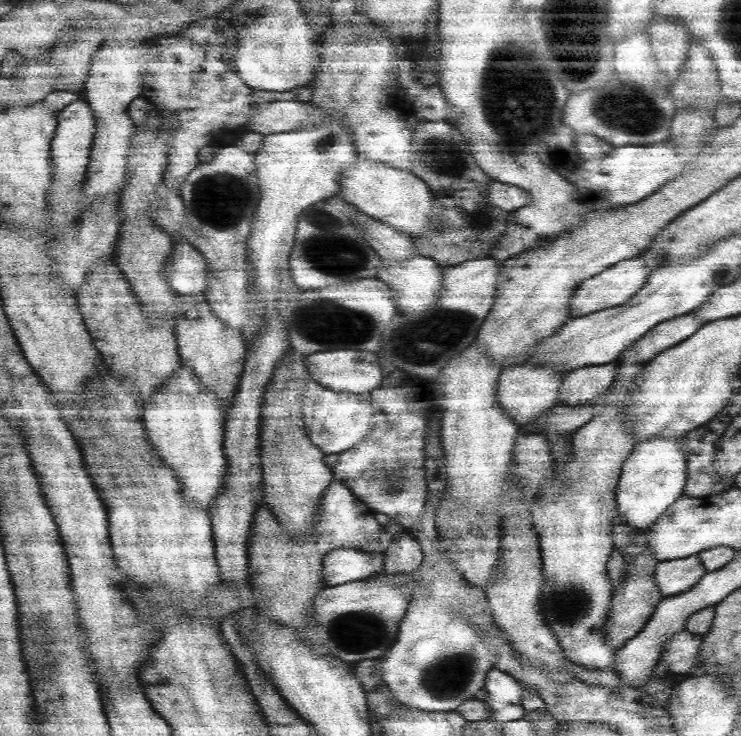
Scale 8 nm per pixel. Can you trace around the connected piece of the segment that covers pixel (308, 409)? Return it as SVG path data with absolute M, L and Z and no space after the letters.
M312 380L305 388L302 413L308 437L325 453L341 453L351 449L367 437L375 425L375 411L368 393L335 391Z

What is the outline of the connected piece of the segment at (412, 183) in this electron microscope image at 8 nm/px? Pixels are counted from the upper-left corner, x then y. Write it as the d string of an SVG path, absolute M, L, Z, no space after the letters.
M358 158L343 170L339 179L339 195L364 214L385 222L404 232L420 232L434 210L430 188L412 172L392 168L382 162Z

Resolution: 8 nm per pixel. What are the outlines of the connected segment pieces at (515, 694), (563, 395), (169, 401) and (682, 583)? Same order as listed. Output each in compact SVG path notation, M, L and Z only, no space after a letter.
M496 668L488 671L484 690L488 692L488 698L483 699L486 700L485 703L502 716L508 716L506 708L510 704L520 706L523 700L523 685L514 677Z
M619 361L609 362L603 365L590 365L565 372L556 401L566 405L586 405L597 396L606 394L609 387L615 382L614 378L619 365Z
M181 364L171 377L155 386L144 400L143 408L144 428L148 430L148 440L156 448L156 454L180 478L186 490L184 494L209 508L223 485L227 458L222 452L226 415L213 394L207 391L192 369Z
M694 554L684 558L659 561L653 574L655 584L665 599L686 593L706 573L707 570L701 558L698 554Z

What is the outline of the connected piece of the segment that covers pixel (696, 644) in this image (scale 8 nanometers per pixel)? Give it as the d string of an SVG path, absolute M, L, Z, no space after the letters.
M682 631L667 640L662 652L661 661L668 664L668 668L674 673L696 673L697 658L700 652L702 636Z

